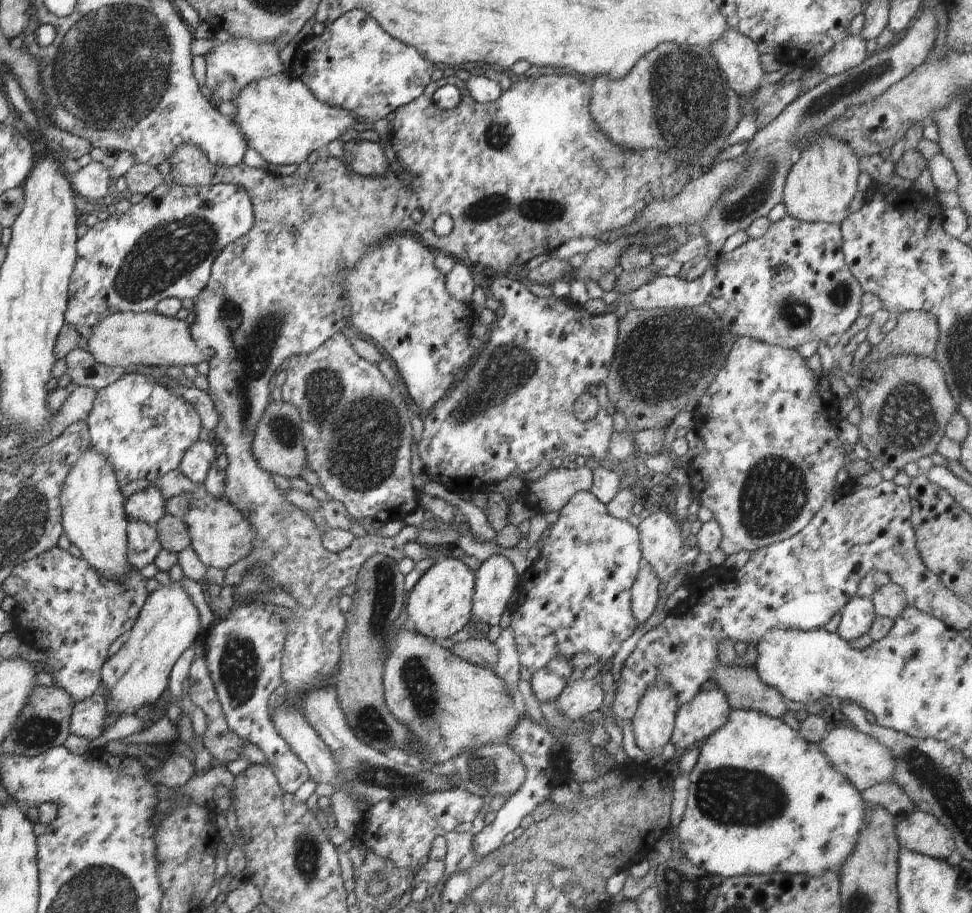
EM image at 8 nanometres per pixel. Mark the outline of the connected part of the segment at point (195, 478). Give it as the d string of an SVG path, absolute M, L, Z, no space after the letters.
M212 439L208 441L198 440L184 451L184 456L177 469L192 482L203 485L214 457L217 458Z

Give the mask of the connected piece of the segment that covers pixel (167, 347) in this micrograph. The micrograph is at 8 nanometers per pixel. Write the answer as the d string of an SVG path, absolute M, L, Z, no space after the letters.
M156 311L151 313L114 313L108 315L103 321L95 324L90 330L90 337L87 340L88 354L94 357L97 363L107 367L120 367L125 369L127 366L138 367L166 367L170 366L190 366L200 364L204 360L211 359L214 351L210 347L200 346L193 340L189 331L189 324L184 320L176 319L175 317L165 317L158 314Z

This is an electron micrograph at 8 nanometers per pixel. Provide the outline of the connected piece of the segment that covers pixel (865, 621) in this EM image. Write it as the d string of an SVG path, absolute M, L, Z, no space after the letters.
M858 596L850 599L840 614L841 621L837 633L847 641L869 634L877 615L871 599Z

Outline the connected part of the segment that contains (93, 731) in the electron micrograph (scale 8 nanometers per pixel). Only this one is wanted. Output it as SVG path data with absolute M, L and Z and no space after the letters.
M100 692L75 702L69 720L70 732L87 738L90 742L98 738L106 728L106 706L107 700Z

